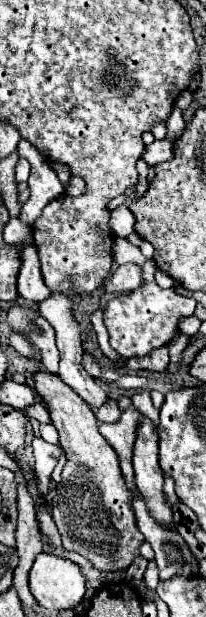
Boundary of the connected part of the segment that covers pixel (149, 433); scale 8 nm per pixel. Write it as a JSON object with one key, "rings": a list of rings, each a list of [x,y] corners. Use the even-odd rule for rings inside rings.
{"rings":[[[143,416],[137,426],[137,440],[133,446],[133,468],[135,484],[141,492],[151,516],[163,524],[173,526],[171,506],[163,496],[163,472],[159,468],[159,448],[157,448],[157,426]]]}

